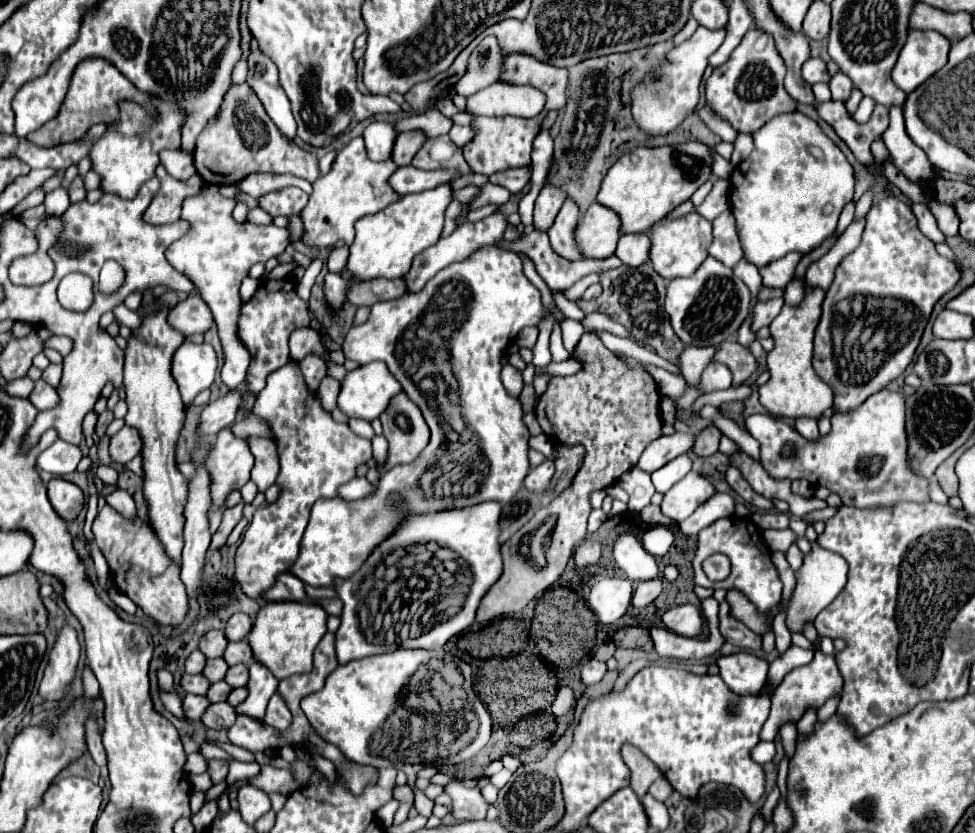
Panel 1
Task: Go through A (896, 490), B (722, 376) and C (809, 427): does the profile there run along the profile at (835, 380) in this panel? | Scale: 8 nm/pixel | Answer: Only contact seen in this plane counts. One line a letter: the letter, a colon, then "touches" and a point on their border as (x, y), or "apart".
A: touches (862, 401)
B: apart
C: apart

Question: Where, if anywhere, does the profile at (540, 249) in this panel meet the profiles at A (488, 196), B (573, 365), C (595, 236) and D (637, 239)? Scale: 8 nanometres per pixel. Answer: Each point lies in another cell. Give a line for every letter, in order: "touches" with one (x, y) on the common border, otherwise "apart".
A: apart
B: apart
C: touches (597, 258)
D: touches (618, 258)

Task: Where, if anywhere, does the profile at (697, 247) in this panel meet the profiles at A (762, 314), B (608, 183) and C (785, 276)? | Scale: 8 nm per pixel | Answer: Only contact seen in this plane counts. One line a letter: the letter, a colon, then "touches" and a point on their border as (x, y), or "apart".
A: apart
B: touches (656, 223)
C: apart

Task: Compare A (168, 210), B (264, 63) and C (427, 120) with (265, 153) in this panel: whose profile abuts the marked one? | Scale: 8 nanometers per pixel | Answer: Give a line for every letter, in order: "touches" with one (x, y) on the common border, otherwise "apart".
A: touches (201, 177)
B: touches (266, 112)
C: apart

